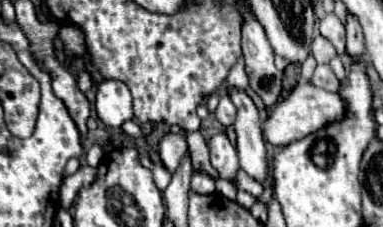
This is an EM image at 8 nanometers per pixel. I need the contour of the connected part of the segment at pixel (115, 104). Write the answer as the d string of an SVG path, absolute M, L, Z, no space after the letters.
M104 81L96 91L96 113L108 127L120 127L132 119L132 95L122 81Z

